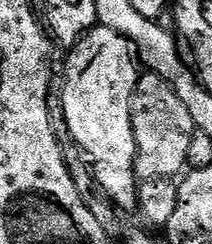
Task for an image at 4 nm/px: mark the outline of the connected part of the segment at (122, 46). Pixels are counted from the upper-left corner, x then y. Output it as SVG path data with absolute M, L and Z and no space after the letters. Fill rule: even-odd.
M98 25L82 35L76 47L68 52L65 76L61 79L61 110L70 135L81 154L91 164L94 177L106 197L122 212L137 211L137 188L139 180L133 170L133 130L131 129L131 97L137 88L139 67L129 42L111 28Z

